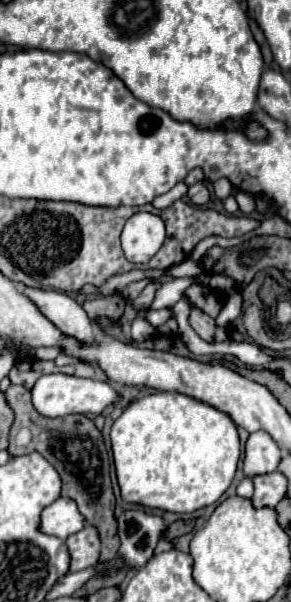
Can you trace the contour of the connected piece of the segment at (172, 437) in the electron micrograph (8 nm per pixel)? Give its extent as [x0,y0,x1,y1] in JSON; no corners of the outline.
[111,391,241,513]

